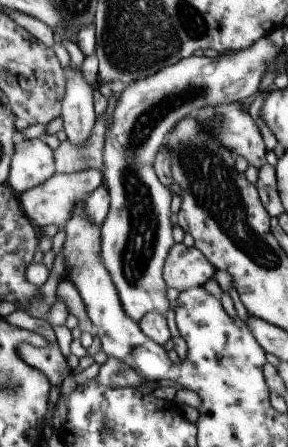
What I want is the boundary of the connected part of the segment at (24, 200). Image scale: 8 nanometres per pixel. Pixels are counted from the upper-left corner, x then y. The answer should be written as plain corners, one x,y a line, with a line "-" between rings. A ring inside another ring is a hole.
81,170
80,172
75,172
72,174
54,174
46,179
43,183
28,189
25,192
16,194
16,199
19,202
21,211
26,215
26,217
35,225
39,230
43,225
55,225
55,227
62,228
64,223
69,219
71,210
73,206
79,201
83,201
87,197
88,193
95,189
99,184
102,183
102,173
99,170

